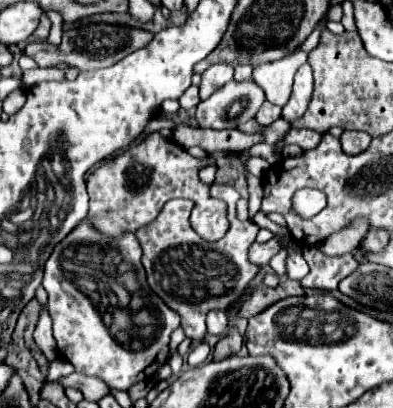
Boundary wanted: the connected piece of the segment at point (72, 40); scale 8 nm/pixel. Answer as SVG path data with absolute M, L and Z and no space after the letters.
M86 24L86 26L74 26L62 34L62 44L58 48L50 46L48 42L36 40L30 42L24 48L24 54L34 58L40 68L54 66L58 62L66 62L76 66L78 70L98 70L98 68L108 68L132 54L134 50L140 50L152 40L150 32L144 30L132 30L132 28L122 28L122 26L108 26L108 24Z

